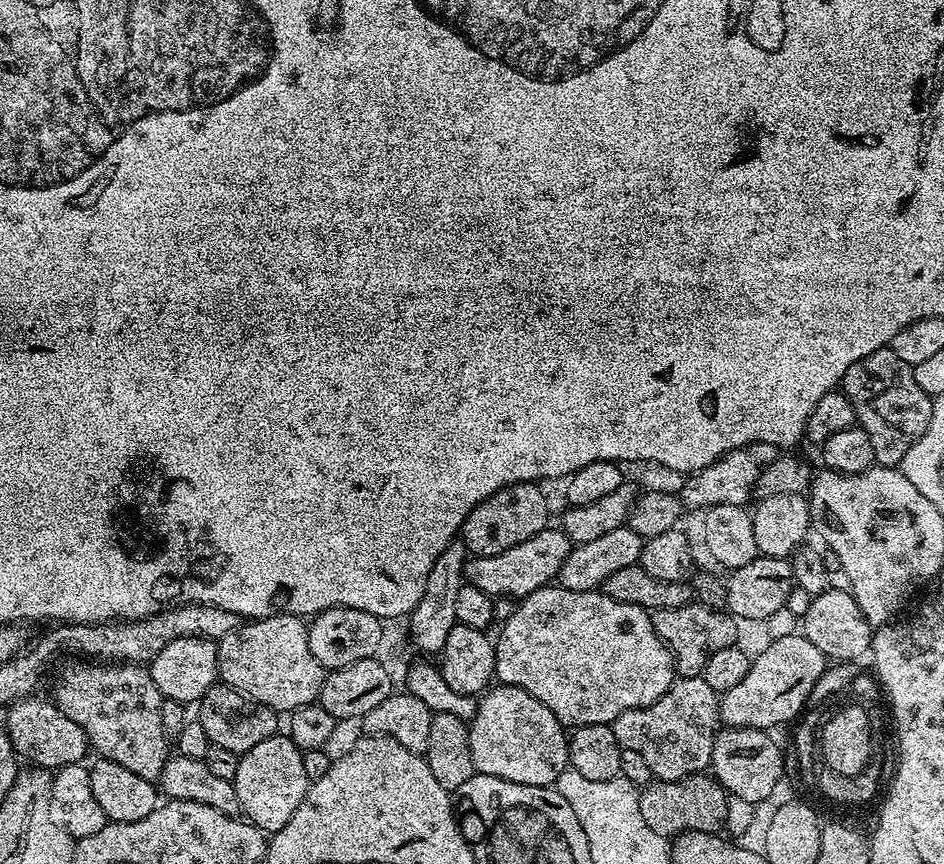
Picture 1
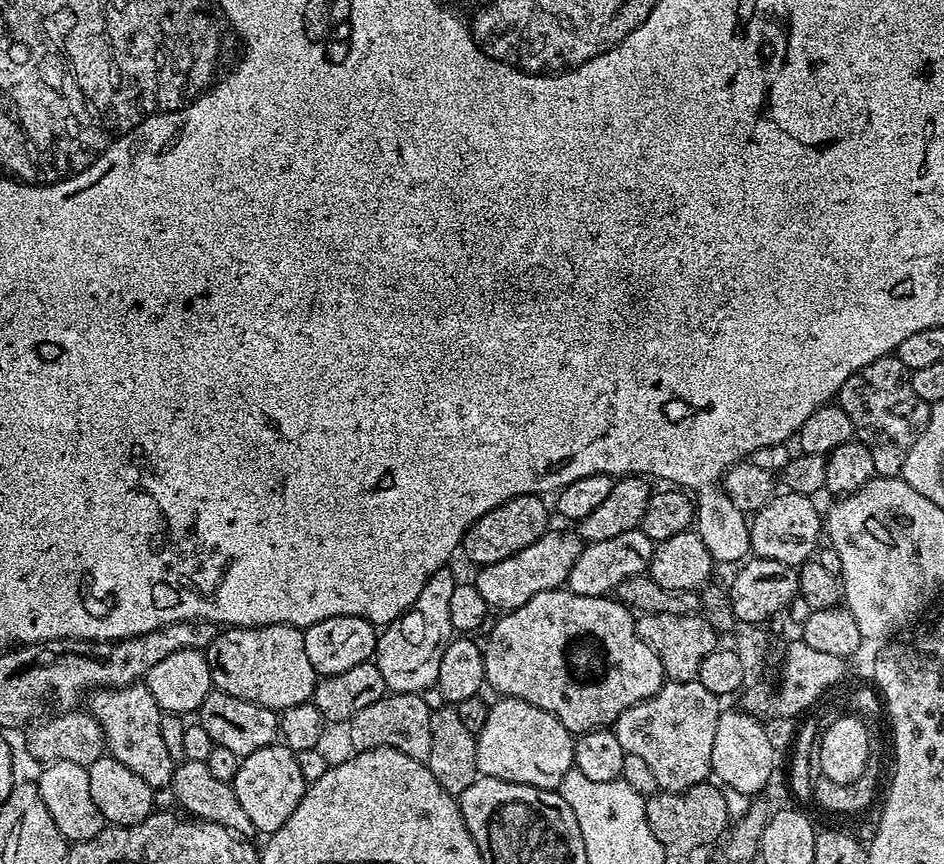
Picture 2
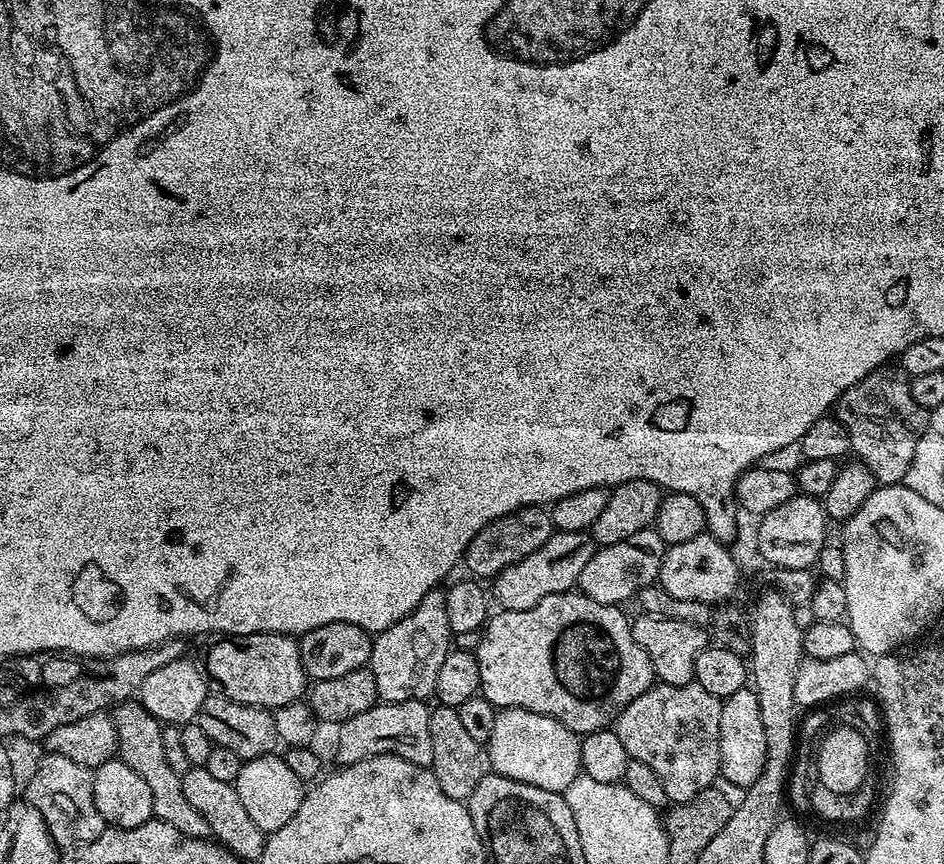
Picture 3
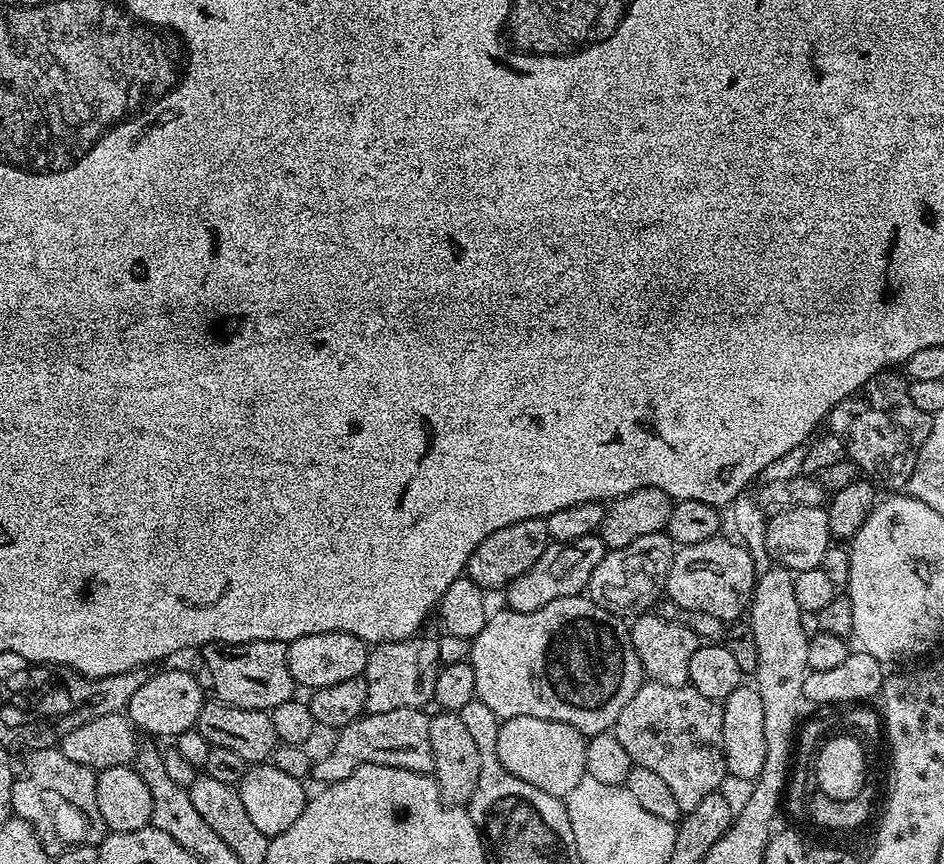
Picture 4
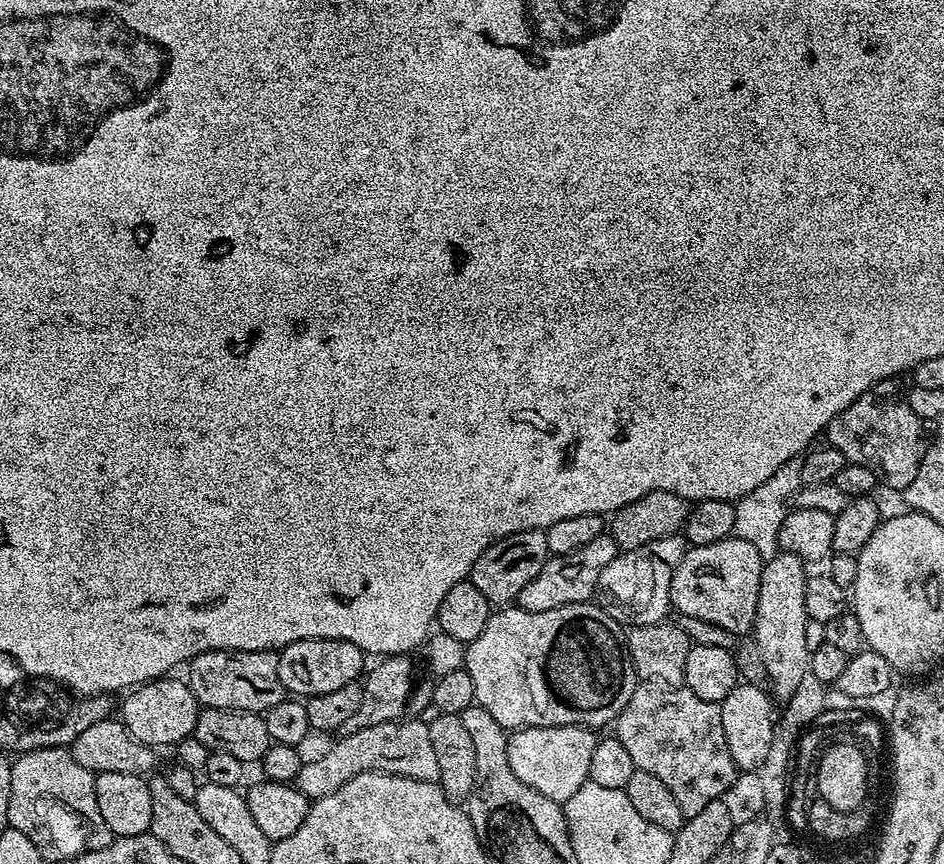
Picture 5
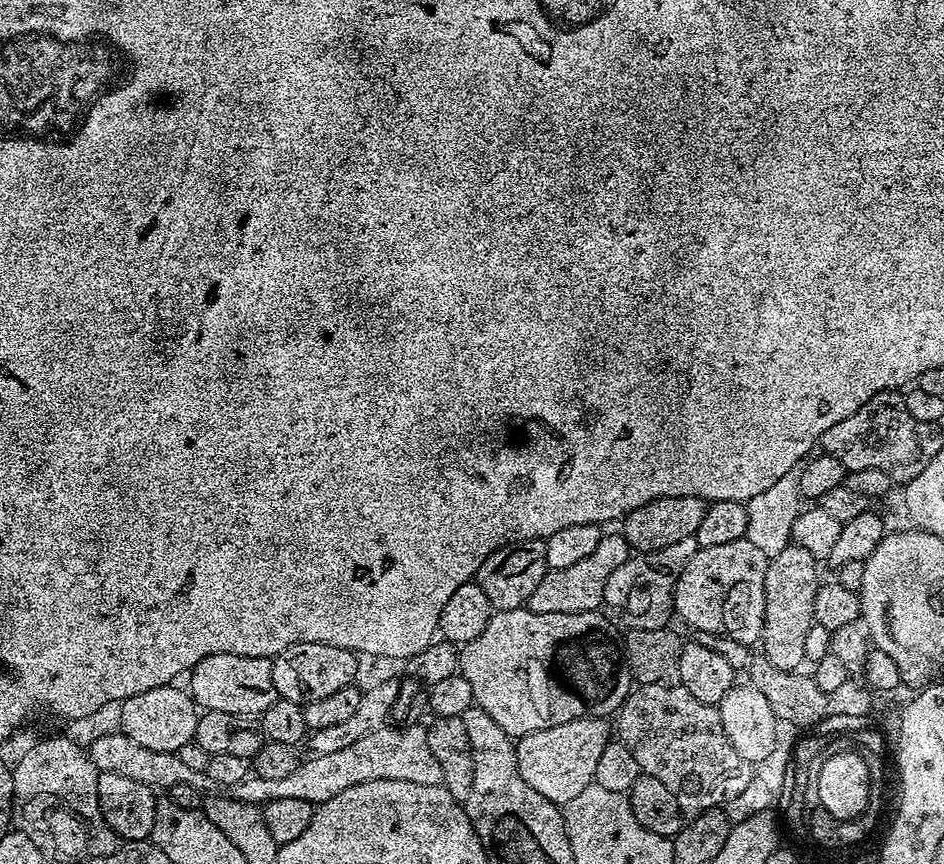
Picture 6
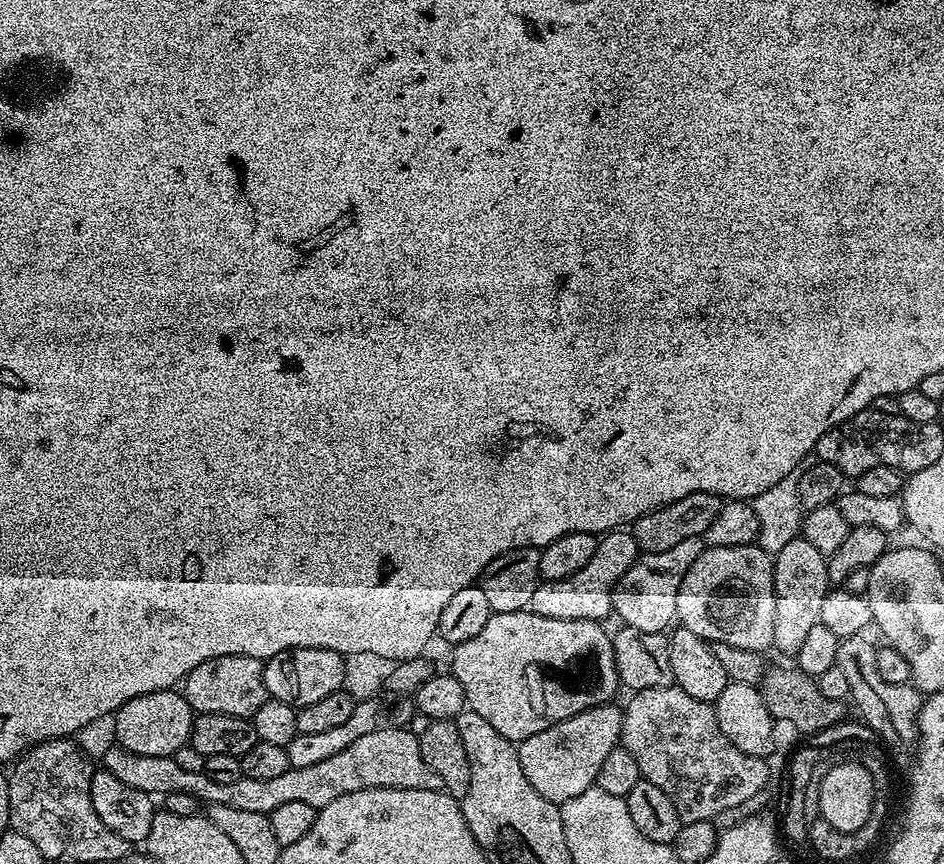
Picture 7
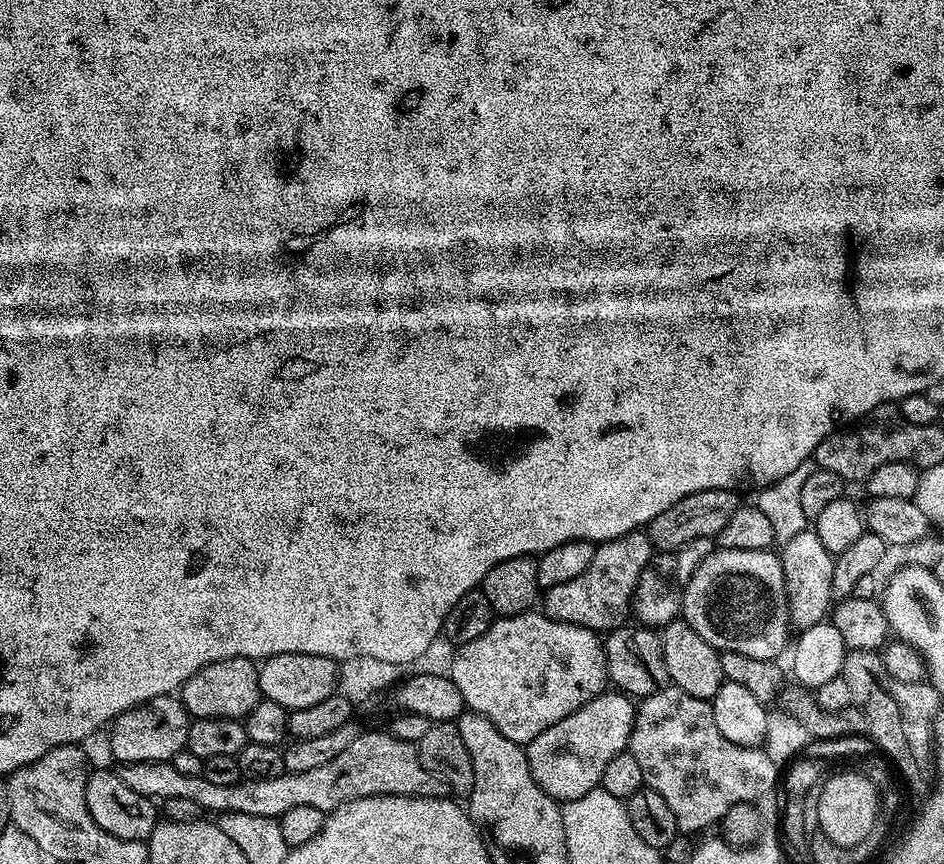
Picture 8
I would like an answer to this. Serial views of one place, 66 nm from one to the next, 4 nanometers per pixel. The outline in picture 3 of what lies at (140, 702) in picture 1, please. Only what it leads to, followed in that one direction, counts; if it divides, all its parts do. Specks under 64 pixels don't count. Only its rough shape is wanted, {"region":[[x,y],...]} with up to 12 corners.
{"region":[[139,702],[115,705],[119,759],[150,786],[153,817],[187,836],[208,823]]}

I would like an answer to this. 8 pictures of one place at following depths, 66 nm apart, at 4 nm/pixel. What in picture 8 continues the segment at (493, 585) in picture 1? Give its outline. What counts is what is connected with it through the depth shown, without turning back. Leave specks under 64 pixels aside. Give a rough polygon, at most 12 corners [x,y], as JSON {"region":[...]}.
{"region":[[644,530],[597,543],[544,615],[597,634],[621,627],[652,563]]}

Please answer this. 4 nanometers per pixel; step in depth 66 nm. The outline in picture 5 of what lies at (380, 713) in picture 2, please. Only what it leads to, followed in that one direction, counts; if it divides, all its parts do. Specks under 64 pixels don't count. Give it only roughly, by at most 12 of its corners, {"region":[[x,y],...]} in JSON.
{"region":[[401,718],[341,735],[301,763],[309,801],[363,772],[438,781],[423,719]]}

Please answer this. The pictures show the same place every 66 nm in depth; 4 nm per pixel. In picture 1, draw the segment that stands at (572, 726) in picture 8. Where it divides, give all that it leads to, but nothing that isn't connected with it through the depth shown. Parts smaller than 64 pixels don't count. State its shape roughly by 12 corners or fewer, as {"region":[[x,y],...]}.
{"region":[[497,683],[468,724],[472,767],[546,788],[569,733],[538,698]]}

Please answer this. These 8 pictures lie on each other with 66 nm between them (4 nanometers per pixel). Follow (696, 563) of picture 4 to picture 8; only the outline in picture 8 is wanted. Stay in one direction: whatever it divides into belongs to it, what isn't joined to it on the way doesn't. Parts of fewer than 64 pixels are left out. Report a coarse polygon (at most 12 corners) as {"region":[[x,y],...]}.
{"region":[[717,547],[682,619],[720,652],[776,660],[788,595],[772,550]]}

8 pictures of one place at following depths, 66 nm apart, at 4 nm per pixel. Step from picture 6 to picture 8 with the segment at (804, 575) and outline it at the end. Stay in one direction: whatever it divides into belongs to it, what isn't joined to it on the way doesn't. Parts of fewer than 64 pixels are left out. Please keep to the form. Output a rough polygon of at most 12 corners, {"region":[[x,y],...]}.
{"region":[[815,531],[779,549],[791,627],[833,607],[833,553]]}

